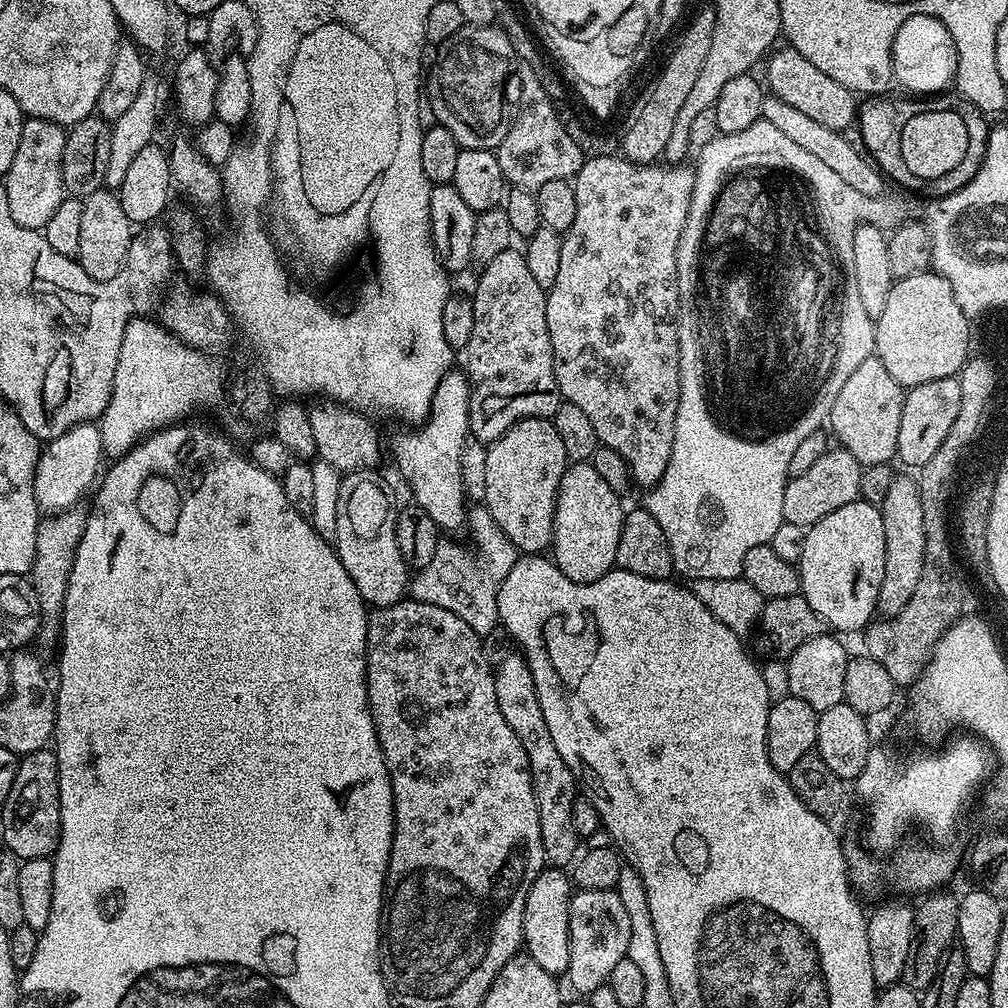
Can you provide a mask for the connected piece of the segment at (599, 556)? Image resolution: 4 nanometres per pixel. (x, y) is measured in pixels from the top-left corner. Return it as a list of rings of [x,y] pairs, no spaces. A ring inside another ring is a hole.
[[[590,462],[569,463],[556,495],[550,556],[558,566],[558,570],[562,570],[562,574],[566,574],[566,578],[570,578],[570,582],[579,584],[594,582],[616,567],[618,538],[622,534],[626,511],[625,505],[620,505],[620,500],[621,497],[606,484],[605,479],[598,474]]]

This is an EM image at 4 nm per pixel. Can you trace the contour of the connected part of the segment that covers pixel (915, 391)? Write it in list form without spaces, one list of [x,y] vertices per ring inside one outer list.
[[[956,376],[934,378],[934,382],[922,382],[907,389],[902,402],[902,418],[898,421],[898,446],[896,456],[912,470],[918,470],[942,446],[950,426],[954,426],[954,417],[958,415],[958,406],[962,406],[962,386]]]

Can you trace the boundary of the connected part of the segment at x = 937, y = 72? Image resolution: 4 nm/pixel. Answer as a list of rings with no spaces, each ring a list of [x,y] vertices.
[[[911,15],[898,28],[891,52],[893,81],[907,93],[932,96],[951,87],[957,72],[957,44],[940,19],[932,15]]]

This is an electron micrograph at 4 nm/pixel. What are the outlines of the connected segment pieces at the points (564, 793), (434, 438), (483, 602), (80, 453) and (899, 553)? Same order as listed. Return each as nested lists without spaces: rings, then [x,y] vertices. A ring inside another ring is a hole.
[[[511,654],[501,664],[495,665],[494,694],[498,694],[498,710],[502,710],[502,718],[510,725],[510,730],[518,734],[518,742],[522,742],[522,750],[526,750],[526,758],[530,762],[530,774],[534,794],[538,802],[538,826],[542,830],[542,850],[545,861],[553,868],[567,869],[578,855],[578,837],[574,830],[574,802],[578,799],[578,777],[562,762],[562,754],[554,747],[554,738],[550,738],[550,730],[546,730],[546,718],[542,718],[542,706],[538,706],[538,694],[534,690],[534,674],[530,674],[530,666],[523,655]]]
[[[449,370],[442,378],[432,399],[427,420],[413,432],[400,432],[392,440],[392,456],[406,483],[412,487],[415,507],[426,510],[436,527],[462,527],[466,522],[464,508],[464,443],[469,443],[468,403],[472,385],[463,371]]]
[[[478,504],[468,514],[468,529],[472,534],[475,552],[472,554],[462,545],[442,538],[427,566],[419,569],[409,583],[409,595],[428,605],[440,606],[456,614],[475,633],[488,634],[499,623],[497,614],[497,590],[510,570],[519,560],[518,549],[493,520],[487,507]]]
[[[95,423],[79,424],[66,434],[47,441],[43,445],[34,478],[34,494],[36,495],[36,507],[44,514],[65,512],[73,507],[76,500],[88,487],[93,487],[98,473],[101,471],[100,460],[104,456],[104,447],[100,437],[100,429]],[[96,471],[97,476],[96,476]],[[92,479],[93,484],[92,484]],[[92,484],[92,485],[91,485]]]
[[[893,475],[886,498],[878,505],[882,514],[882,526],[886,530],[886,566],[882,578],[882,590],[878,590],[876,611],[881,617],[896,616],[910,602],[918,578],[922,578],[922,566],[926,558],[926,526],[922,514],[920,485],[908,476]]]

